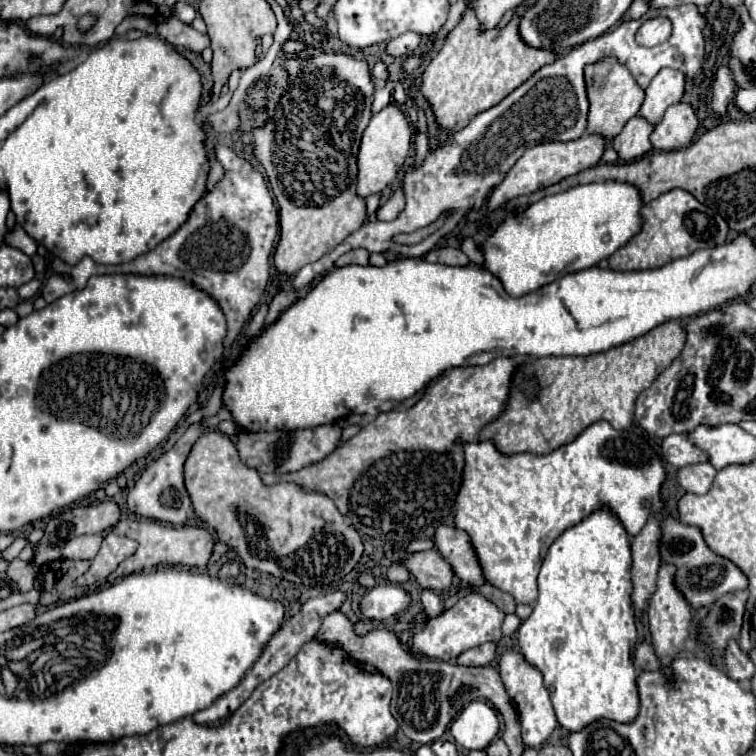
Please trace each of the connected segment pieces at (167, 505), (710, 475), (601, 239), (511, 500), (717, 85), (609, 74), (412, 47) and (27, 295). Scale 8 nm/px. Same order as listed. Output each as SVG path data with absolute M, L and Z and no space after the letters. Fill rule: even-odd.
M190 425L186 429L186 433L174 443L174 447L162 455L160 459L156 459L136 481L136 485L128 491L128 509L134 511L140 517L148 517L148 519L156 519L156 521L166 521L172 525L184 525L188 519L188 513L192 511L192 503L190 497L186 493L184 487L184 479L182 479L182 471L184 471L184 461L192 449L192 445L196 443L196 439L202 435L198 425Z
M700 463L700 465L688 465L684 469L678 469L676 473L678 483L684 491L702 495L710 489L714 477L716 477L716 469L710 463Z
M608 181L572 187L532 203L524 213L506 217L482 245L484 267L500 279L504 291L522 297L566 273L590 269L608 259L640 231L640 193L636 187Z
M596 421L588 425L574 441L546 453L514 453L504 455L496 449L492 439L464 443L458 441L464 449L464 481L460 493L456 495L456 517L454 523L458 529L464 529L470 535L470 543L480 561L482 575L494 587L510 593L516 603L534 603L538 595L536 575L542 565L542 559L548 547L560 537L568 527L588 517L600 507L610 507L624 529L630 535L636 535L646 519L662 513L660 485L666 477L660 455L632 431L616 431L606 421Z
M722 65L722 67L716 71L712 82L711 106L719 117L726 115L727 107L735 97L738 89L738 85L736 85L736 81L734 81L734 73L730 71L728 65Z
M602 57L600 61L586 65L584 81L590 103L588 133L600 133L606 139L614 139L622 131L626 121L640 111L640 105L644 103L644 89L634 81L632 73L620 61L616 61L616 57Z
M404 33L386 45L386 53L392 57L400 57L400 55L414 53L418 47L420 47L420 35L418 33Z
M33 279L30 282L17 288L17 293L22 300L32 299L40 288L40 282L37 279Z

